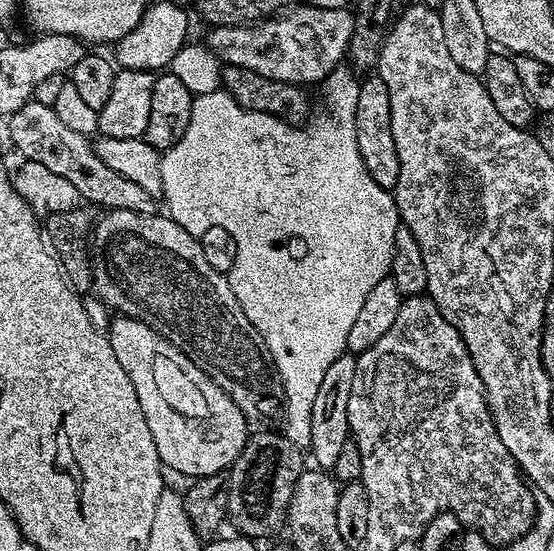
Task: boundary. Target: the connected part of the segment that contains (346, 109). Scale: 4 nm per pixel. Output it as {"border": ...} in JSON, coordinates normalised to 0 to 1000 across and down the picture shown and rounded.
{"border":[[[610,120],[599,125],[596,132],[579,147],[579,158],[583,158],[583,198],[556,221],[549,232],[531,232],[525,225],[516,225],[516,216],[505,214],[502,209],[491,207],[487,203],[471,201],[449,201],[446,196],[435,194],[424,185],[421,176],[413,172],[406,163],[388,162],[377,171],[359,172],[347,180],[341,229],[336,230],[334,243],[329,245],[309,269],[300,270],[292,283],[289,285],[289,305],[292,309],[292,338],[294,338],[294,363],[301,367],[300,383],[303,390],[319,401],[323,408],[330,410],[338,421],[352,430],[361,430],[372,421],[374,416],[384,410],[395,410],[410,417],[424,439],[426,450],[426,468],[424,479],[428,490],[417,490],[413,495],[415,515],[421,534],[426,535],[428,548],[435,552],[437,563],[440,563],[442,572],[449,577],[449,583],[464,595],[469,603],[469,610],[475,615],[477,628],[482,633],[482,642],[487,659],[493,662],[495,673],[500,677],[500,688],[505,697],[511,699],[511,722],[514,731],[509,735],[507,748],[511,755],[511,775],[507,775],[507,784],[518,793],[522,802],[534,808],[534,811],[554,817],[561,809],[561,753],[565,751],[565,722],[572,722],[572,706],[579,701],[579,686],[587,686],[587,672],[594,672],[594,664],[601,664],[601,657],[612,648],[621,644],[628,637],[626,633],[626,615],[630,613],[630,595],[635,592],[637,584],[643,583],[644,570],[650,568],[652,555],[657,554],[661,535],[673,526],[673,519],[681,517],[681,512],[688,512],[702,501],[706,492],[706,470],[713,459],[713,426],[717,417],[724,412],[724,401],[720,397],[720,383],[713,372],[713,358],[704,347],[688,338],[681,338],[681,330],[673,330],[673,323],[666,323],[666,309],[659,309],[655,299],[655,289],[648,278],[648,267],[644,265],[644,236],[641,234],[641,201],[644,200],[644,178],[648,176],[648,154],[650,147],[641,145],[643,132],[635,129],[632,122],[621,123],[621,120]]]}

